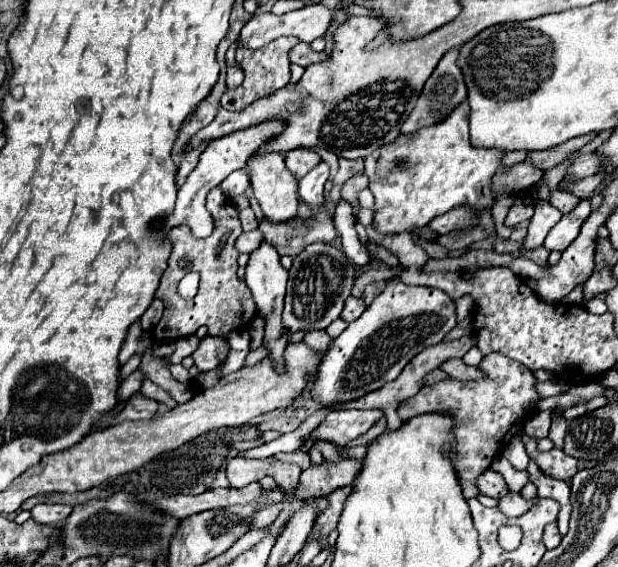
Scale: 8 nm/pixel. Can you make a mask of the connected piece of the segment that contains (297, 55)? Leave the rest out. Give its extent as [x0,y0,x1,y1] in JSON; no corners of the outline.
[289,42,329,68]

